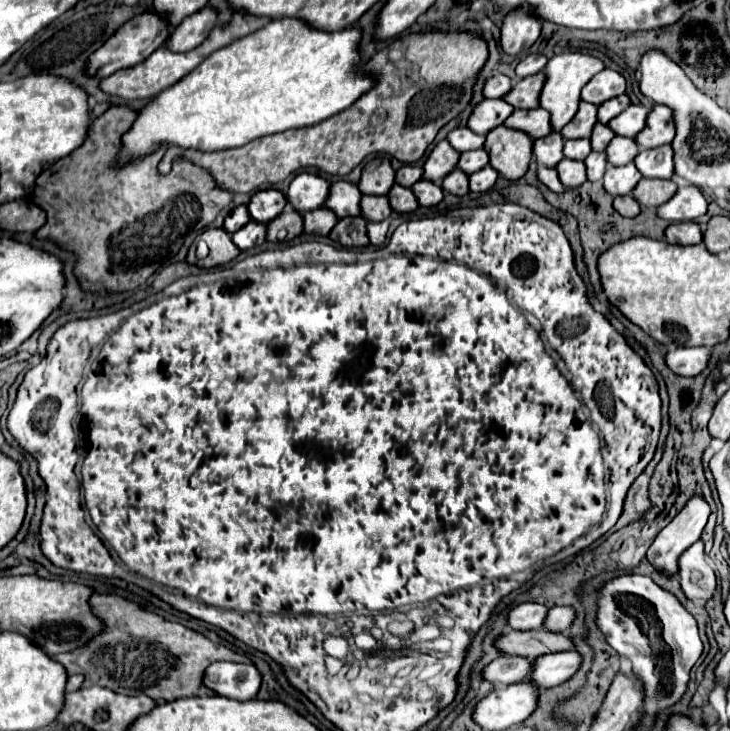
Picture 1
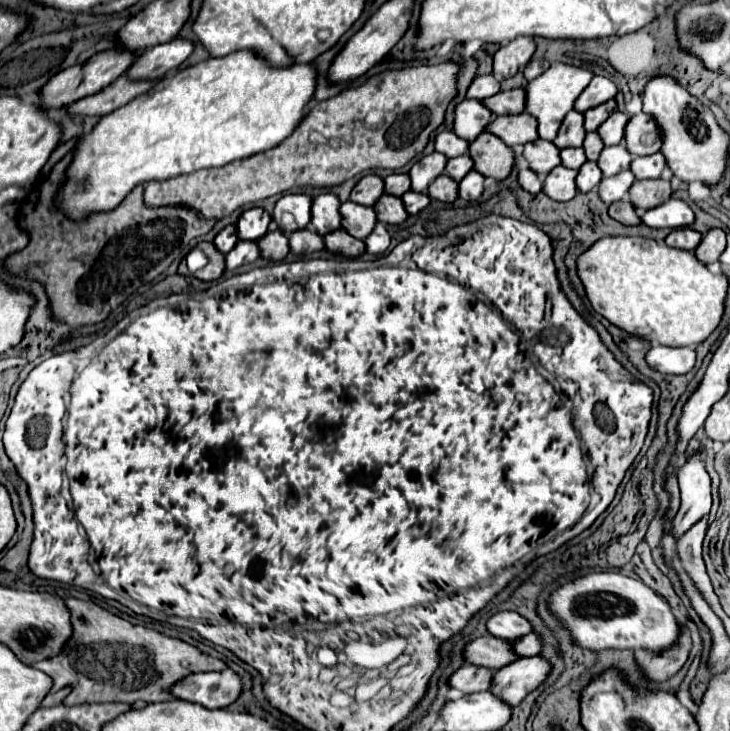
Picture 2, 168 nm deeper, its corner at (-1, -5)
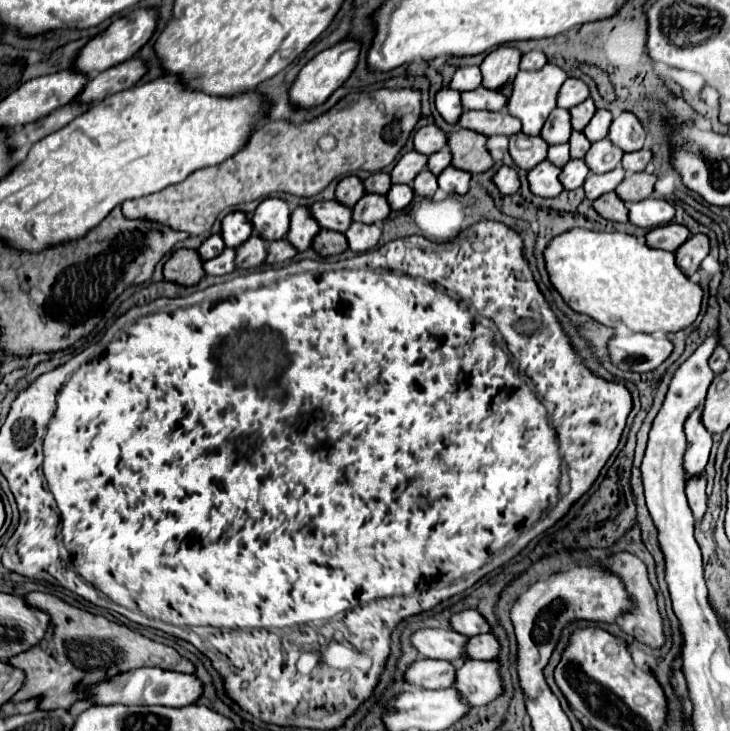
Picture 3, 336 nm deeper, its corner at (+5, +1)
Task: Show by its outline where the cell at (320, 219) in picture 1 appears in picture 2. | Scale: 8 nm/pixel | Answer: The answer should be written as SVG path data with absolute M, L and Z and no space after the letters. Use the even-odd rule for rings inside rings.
M294 230L294 234L288 234L290 250L294 254L312 254L316 250L324 248L324 238L318 238L314 230Z

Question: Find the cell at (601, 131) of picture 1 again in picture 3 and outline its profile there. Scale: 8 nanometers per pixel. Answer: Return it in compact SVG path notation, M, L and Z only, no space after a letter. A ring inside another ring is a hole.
M572 132L568 144L570 144L570 158L582 158L590 148L590 142L582 132Z

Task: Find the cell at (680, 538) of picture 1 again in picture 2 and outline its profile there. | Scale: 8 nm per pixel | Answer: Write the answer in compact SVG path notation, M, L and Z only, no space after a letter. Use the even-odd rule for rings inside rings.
M696 454L692 456L680 470L678 470L678 482L680 482L680 510L674 516L670 532L674 538L680 538L680 534L686 534L694 522L710 514L712 496L710 496L710 476L704 470L704 456Z

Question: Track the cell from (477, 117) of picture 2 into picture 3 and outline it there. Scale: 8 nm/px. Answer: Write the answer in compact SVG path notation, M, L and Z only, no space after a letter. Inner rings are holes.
M442 88L436 94L436 110L440 112L440 116L448 122L448 124L456 124L460 114L462 114L462 104L460 104L460 92L452 90L452 88Z

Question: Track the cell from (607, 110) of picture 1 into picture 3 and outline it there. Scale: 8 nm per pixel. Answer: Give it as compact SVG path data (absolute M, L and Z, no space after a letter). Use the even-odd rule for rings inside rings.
M588 98L582 104L570 108L570 124L572 124L572 128L574 130L582 130L590 122L590 118L594 116L594 112L596 112L596 108L594 108L592 98Z

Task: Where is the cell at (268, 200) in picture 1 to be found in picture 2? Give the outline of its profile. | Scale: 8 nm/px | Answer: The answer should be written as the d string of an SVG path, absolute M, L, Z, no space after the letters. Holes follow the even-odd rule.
M250 208L240 216L236 224L238 238L258 240L268 232L268 226L270 226L270 212L266 212L264 208Z

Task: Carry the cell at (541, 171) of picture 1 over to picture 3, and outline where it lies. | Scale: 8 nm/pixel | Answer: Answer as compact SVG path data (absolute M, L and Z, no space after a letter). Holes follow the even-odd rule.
M502 166L502 168L492 176L492 182L496 184L496 188L498 188L502 194L514 194L514 192L518 192L518 188L520 188L518 174L516 174L516 170L510 168L510 166Z

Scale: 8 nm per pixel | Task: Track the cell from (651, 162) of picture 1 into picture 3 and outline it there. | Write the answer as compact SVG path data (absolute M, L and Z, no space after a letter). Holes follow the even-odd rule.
M648 148L636 150L636 152L626 152L622 158L622 166L626 172L640 172L646 168L646 162L652 158L652 152Z

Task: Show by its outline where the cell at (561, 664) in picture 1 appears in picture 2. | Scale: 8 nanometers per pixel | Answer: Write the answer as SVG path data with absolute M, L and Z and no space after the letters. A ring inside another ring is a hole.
M542 656L518 658L516 662L500 668L492 678L490 692L508 704L520 704L530 692L540 688L550 676L552 664Z

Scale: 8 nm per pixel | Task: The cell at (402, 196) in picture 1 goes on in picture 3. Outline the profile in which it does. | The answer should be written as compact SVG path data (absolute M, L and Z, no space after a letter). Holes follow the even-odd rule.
M364 194L356 206L352 208L352 218L362 224L374 224L376 220L384 220L390 214L390 206L386 196L380 194Z

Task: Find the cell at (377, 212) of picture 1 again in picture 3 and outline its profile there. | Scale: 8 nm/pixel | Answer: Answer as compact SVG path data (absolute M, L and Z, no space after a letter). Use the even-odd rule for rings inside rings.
M336 200L314 202L308 206L308 210L310 210L310 216L314 216L314 220L320 224L320 228L346 232L348 226L352 224L352 210L344 208Z

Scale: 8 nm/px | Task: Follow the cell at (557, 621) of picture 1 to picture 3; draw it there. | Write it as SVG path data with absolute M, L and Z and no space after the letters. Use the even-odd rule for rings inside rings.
M480 634L468 638L468 660L494 660L498 656L500 644L492 634Z

